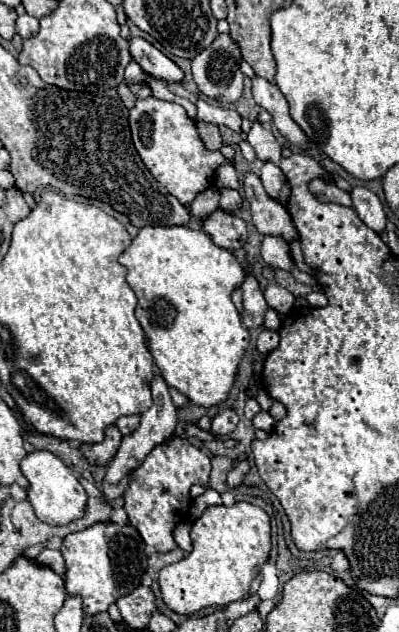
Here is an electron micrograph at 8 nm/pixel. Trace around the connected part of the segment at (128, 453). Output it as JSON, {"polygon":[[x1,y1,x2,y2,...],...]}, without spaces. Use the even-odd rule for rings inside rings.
{"polygon":[[161,375,153,377,153,381,151,381,151,393,153,393,153,405,145,413,141,413,141,425,131,435,123,437,123,443,121,443,117,455,109,463,107,473,103,477,103,497,107,499,107,503,111,503,113,499,117,499,117,497,123,495,123,491,129,485,131,473,143,463,143,459,149,455,149,451,155,445,163,443,165,439,169,439,175,433,175,427,177,427,177,409,175,409,173,401,171,401,169,387,167,387,167,383,165,383,165,379]]}

